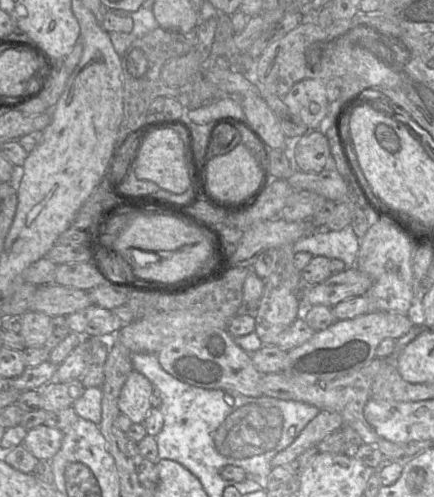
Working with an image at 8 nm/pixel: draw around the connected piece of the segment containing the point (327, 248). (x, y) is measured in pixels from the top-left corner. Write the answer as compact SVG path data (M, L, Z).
M351 224L338 231L319 229L294 244L294 252L306 251L314 256L342 260L346 269L354 268L360 239Z

